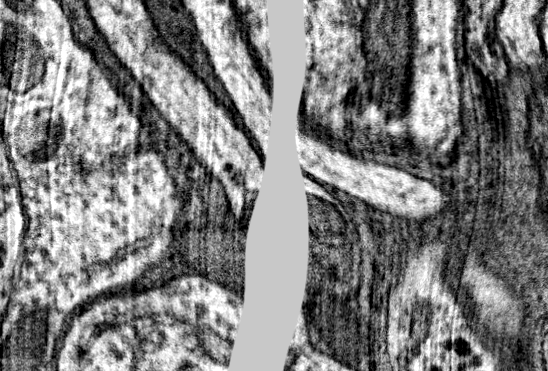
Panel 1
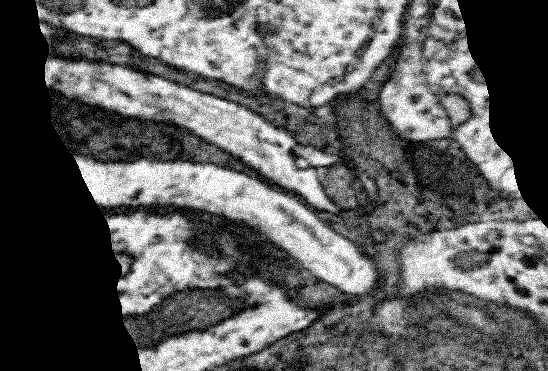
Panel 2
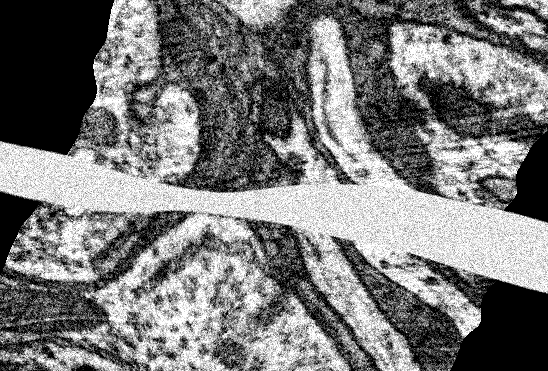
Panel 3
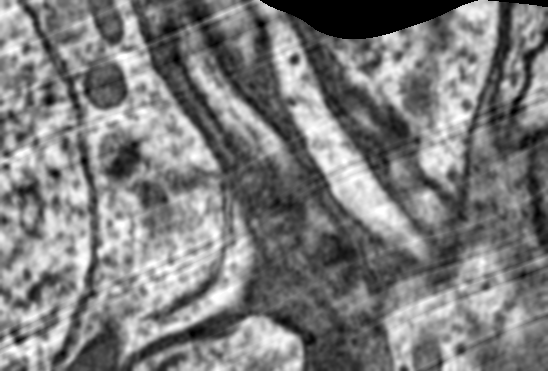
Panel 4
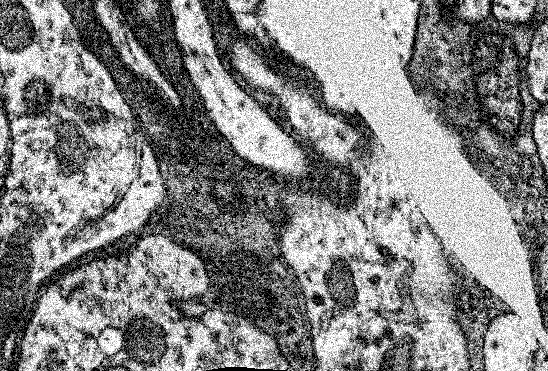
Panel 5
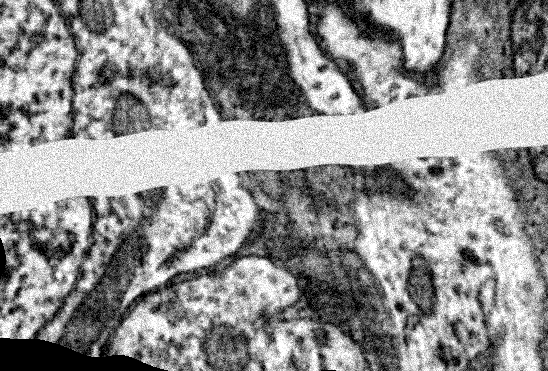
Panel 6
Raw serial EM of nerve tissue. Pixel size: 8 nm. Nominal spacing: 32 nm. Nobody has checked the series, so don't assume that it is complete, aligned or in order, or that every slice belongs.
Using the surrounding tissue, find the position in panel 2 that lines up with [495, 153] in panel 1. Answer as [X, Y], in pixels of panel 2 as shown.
[333, 345]

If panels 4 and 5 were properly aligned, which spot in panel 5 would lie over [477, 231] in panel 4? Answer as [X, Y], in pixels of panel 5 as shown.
[379, 149]

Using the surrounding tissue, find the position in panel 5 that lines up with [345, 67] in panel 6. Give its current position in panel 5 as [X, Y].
[264, 102]

